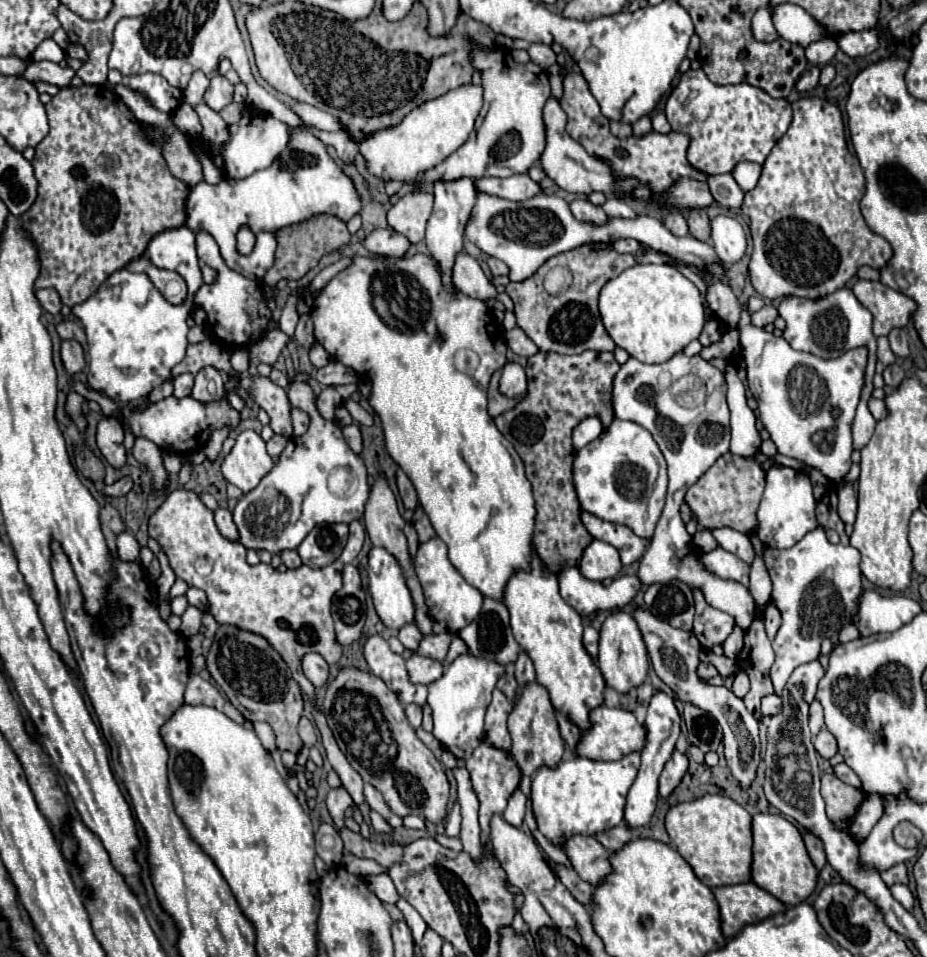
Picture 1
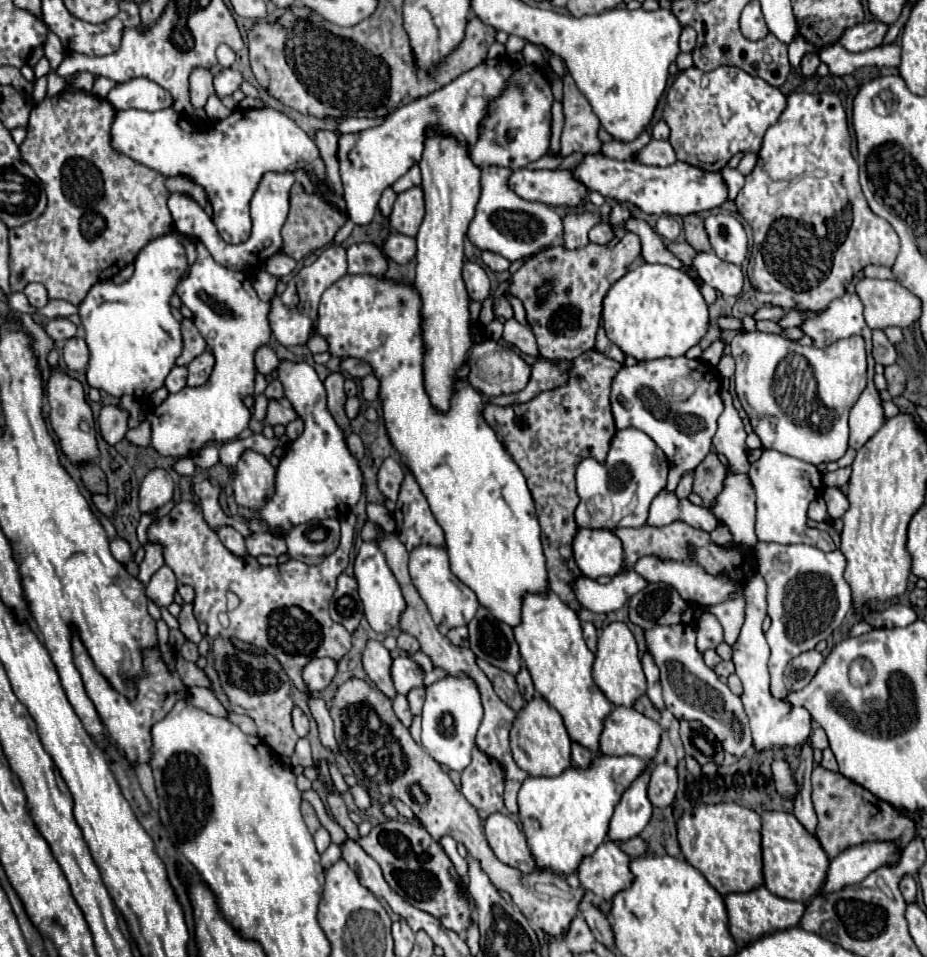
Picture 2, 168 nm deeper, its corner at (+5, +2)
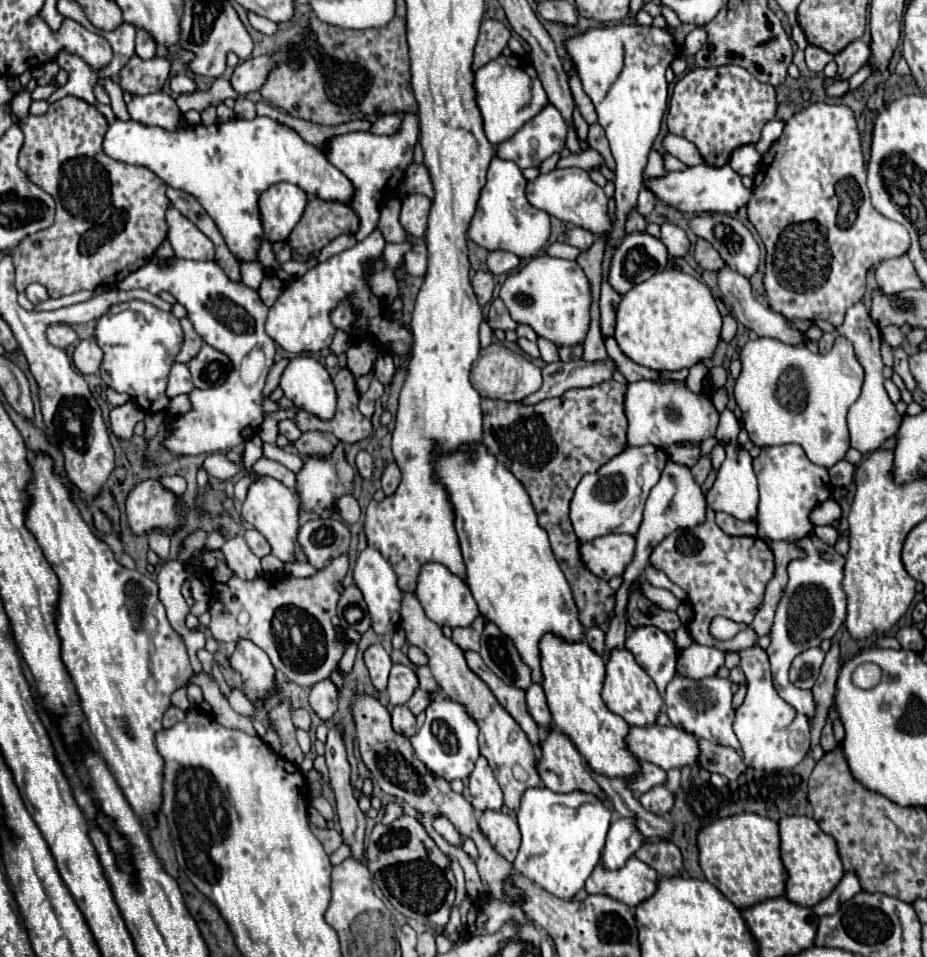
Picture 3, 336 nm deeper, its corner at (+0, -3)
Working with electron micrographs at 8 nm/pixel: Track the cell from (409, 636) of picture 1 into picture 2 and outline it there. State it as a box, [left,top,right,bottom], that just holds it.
[397,633,419,655]

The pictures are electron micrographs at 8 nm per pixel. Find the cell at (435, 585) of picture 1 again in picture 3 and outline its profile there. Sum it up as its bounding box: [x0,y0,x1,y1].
[416,562,480,626]

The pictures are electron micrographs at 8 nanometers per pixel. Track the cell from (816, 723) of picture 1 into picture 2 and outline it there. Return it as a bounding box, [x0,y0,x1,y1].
[733,573,811,749]

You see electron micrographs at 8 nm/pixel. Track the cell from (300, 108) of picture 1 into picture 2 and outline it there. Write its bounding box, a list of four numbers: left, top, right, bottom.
[337,119,383,133]

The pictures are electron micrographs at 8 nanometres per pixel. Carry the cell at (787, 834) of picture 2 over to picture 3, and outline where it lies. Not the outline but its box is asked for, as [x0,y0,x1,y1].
[780,816,844,908]

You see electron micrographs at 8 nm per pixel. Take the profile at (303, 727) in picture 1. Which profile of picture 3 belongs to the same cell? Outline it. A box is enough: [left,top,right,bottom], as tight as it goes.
[292,708,310,730]

